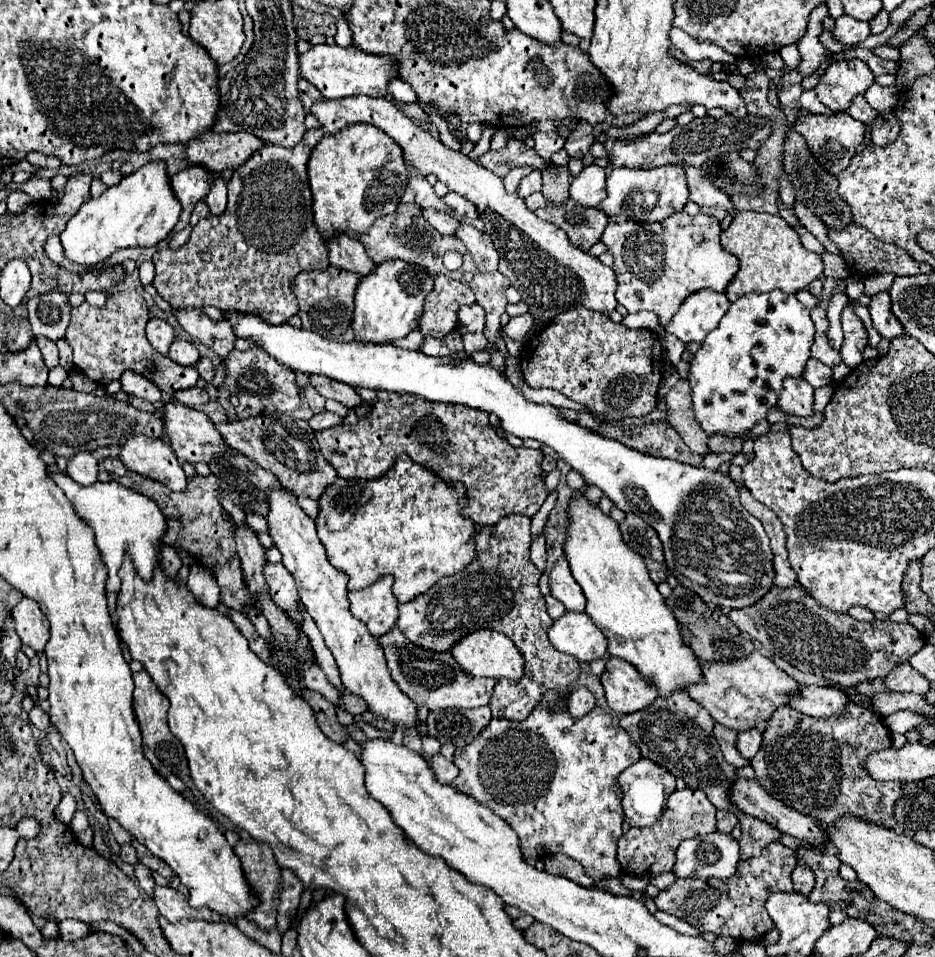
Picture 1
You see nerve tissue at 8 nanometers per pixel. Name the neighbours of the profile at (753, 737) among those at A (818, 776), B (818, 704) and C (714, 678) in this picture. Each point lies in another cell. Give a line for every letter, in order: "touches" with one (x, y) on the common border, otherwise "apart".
A: touches (759, 746)
B: apart
C: touches (747, 728)

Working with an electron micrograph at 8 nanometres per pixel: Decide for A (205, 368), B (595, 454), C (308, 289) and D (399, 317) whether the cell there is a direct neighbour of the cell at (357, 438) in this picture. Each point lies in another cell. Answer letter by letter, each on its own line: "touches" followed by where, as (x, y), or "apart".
A: apart
B: touches (434, 401)
C: apart
D: apart

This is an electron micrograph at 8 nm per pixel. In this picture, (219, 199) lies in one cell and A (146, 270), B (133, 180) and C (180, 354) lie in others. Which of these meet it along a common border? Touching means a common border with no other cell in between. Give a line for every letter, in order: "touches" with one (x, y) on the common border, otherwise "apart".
A: apart
B: apart
C: apart

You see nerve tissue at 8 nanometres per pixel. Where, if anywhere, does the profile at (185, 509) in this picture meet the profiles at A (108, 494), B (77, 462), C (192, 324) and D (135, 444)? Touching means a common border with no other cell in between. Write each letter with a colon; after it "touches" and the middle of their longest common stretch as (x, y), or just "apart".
A: touches (143, 495)
B: touches (98, 469)
C: apart
D: touches (151, 478)

